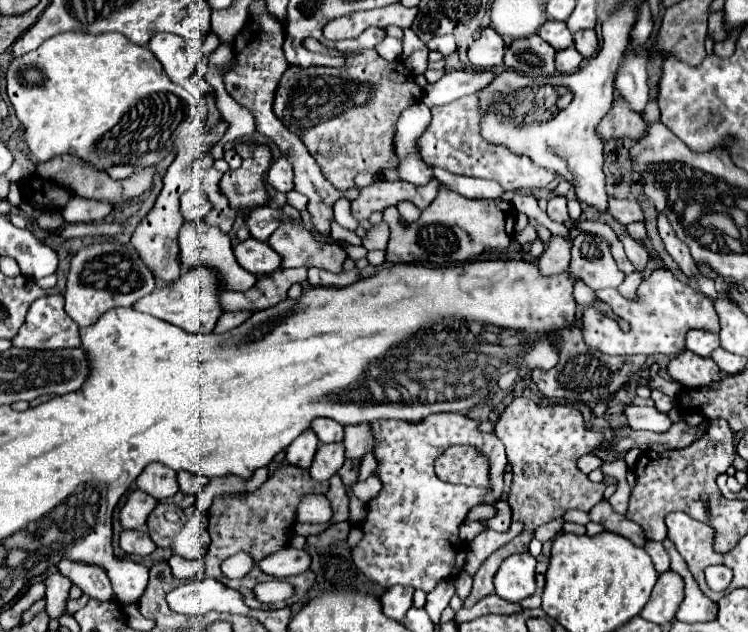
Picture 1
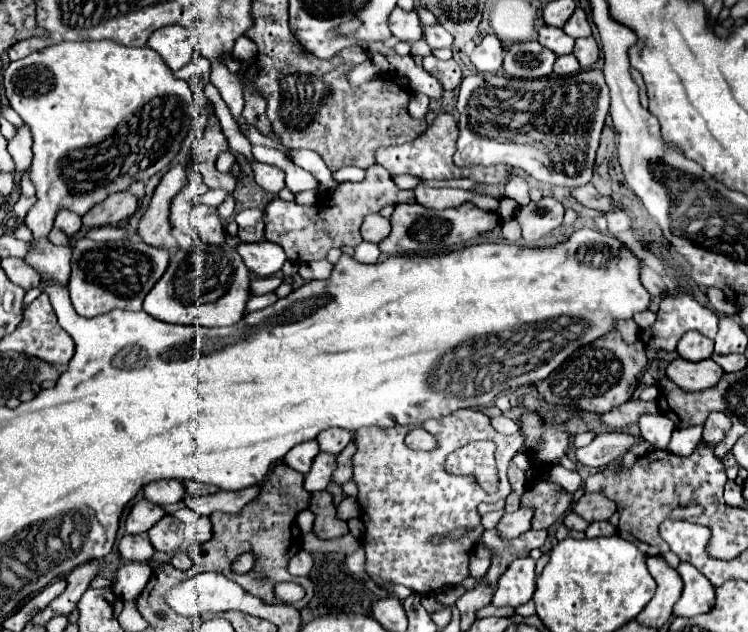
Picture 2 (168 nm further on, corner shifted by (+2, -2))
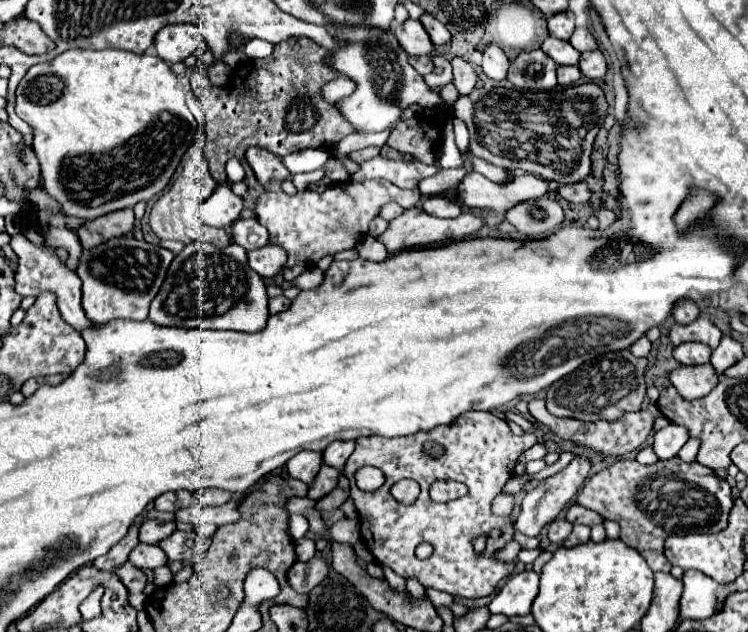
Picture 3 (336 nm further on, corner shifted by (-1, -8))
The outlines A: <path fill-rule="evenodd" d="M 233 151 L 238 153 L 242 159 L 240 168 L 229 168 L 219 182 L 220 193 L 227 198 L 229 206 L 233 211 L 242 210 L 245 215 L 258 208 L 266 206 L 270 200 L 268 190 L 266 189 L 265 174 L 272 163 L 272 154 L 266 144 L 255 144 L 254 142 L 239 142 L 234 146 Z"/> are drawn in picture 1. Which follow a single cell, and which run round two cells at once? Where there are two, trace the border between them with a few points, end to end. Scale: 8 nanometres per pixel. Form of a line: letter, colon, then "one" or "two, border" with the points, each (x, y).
A: one

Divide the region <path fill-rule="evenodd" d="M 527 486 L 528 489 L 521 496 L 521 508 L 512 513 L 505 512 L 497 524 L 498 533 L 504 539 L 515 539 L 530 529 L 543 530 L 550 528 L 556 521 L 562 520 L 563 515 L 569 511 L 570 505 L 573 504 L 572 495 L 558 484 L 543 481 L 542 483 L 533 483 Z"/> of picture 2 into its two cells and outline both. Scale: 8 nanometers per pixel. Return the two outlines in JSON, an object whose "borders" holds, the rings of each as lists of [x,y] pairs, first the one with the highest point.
{"borders":[[[[543,481],[527,486],[528,489],[521,496],[521,507],[533,509],[533,530],[550,528],[556,521],[562,520],[573,504],[572,495],[558,484]]],[[[521,507],[512,513],[505,512],[497,524],[498,533],[504,539],[515,539],[533,529],[532,519],[533,509],[531,507]]]]}

